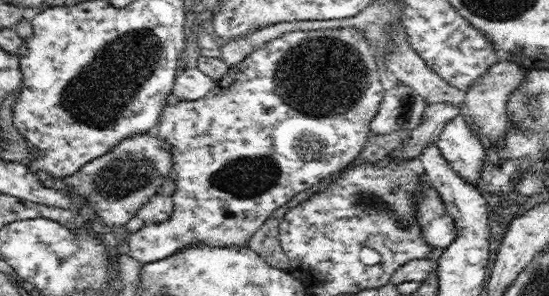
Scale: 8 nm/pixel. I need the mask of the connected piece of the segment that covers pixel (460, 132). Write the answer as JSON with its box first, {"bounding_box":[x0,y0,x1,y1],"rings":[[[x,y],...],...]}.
{"bounding_box":[435,113,487,186],"rings":[[[463,113],[446,125],[435,144],[438,146],[442,158],[448,161],[448,165],[458,174],[458,177],[461,177],[466,183],[478,186],[478,183],[482,181],[480,173],[482,173],[482,168],[485,167],[487,154],[480,139],[471,129],[472,121],[470,116]]]}

